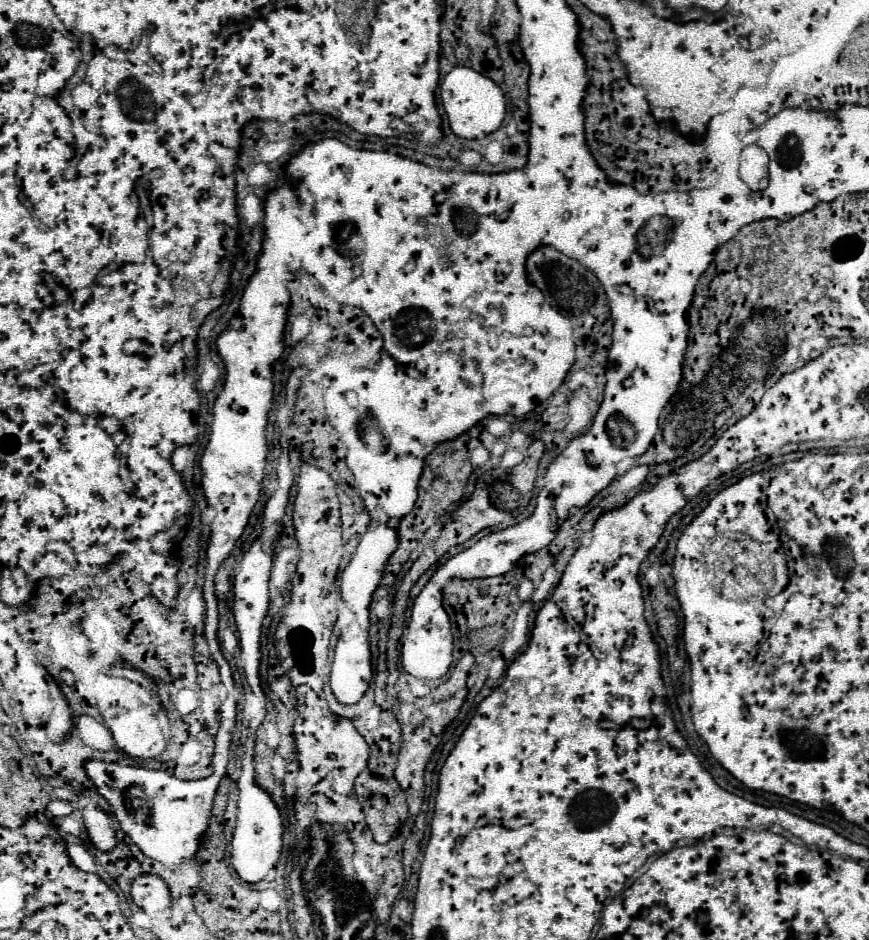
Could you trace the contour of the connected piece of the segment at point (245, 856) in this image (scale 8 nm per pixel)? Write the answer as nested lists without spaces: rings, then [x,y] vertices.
[[[239,776],[239,810],[235,832],[231,838],[231,864],[235,874],[245,882],[245,872],[253,872],[253,884],[261,882],[273,864],[279,860],[281,852],[281,816],[275,804],[269,800],[267,792],[253,784],[253,776]]]

